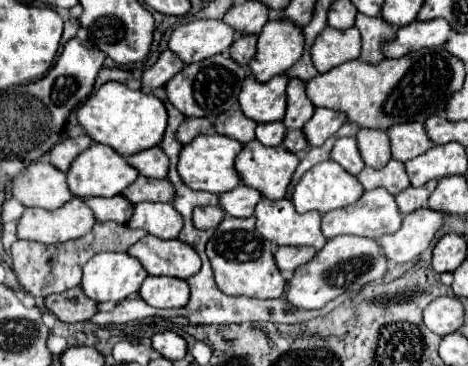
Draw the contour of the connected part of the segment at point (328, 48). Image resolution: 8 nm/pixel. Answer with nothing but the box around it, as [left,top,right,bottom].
[312,26,362,72]

